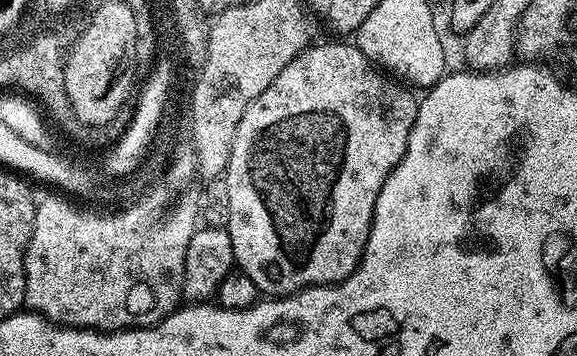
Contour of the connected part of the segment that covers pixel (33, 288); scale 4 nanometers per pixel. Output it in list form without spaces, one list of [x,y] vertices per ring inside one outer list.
[[[194,152],[183,154],[181,159],[172,160],[170,168],[166,170],[164,181],[155,183],[152,190],[143,193],[140,201],[124,207],[120,213],[95,214],[91,209],[78,209],[66,196],[51,195],[38,202],[35,207],[35,222],[33,235],[29,239],[25,259],[25,305],[30,312],[39,313],[42,317],[52,321],[54,325],[67,325],[70,329],[97,329],[105,333],[114,333],[117,329],[134,329],[136,327],[150,327],[164,321],[170,313],[180,308],[183,301],[183,280],[185,279],[185,251],[189,247],[189,239],[201,221],[201,193],[195,190],[197,166]]]

